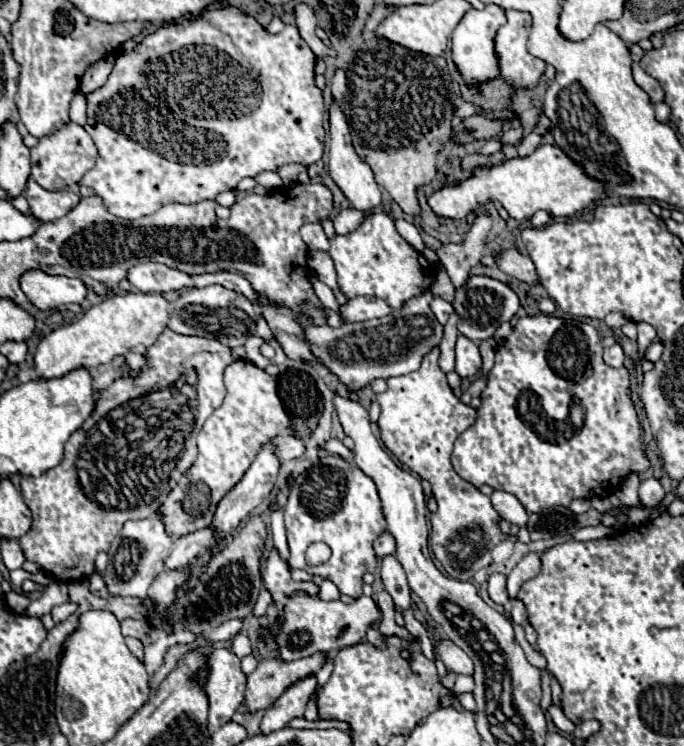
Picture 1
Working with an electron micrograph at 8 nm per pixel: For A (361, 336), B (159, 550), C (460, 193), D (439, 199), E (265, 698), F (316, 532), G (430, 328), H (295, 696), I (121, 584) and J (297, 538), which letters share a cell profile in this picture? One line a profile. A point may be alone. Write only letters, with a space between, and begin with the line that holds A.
A G
B I
C D
E
F J
H

